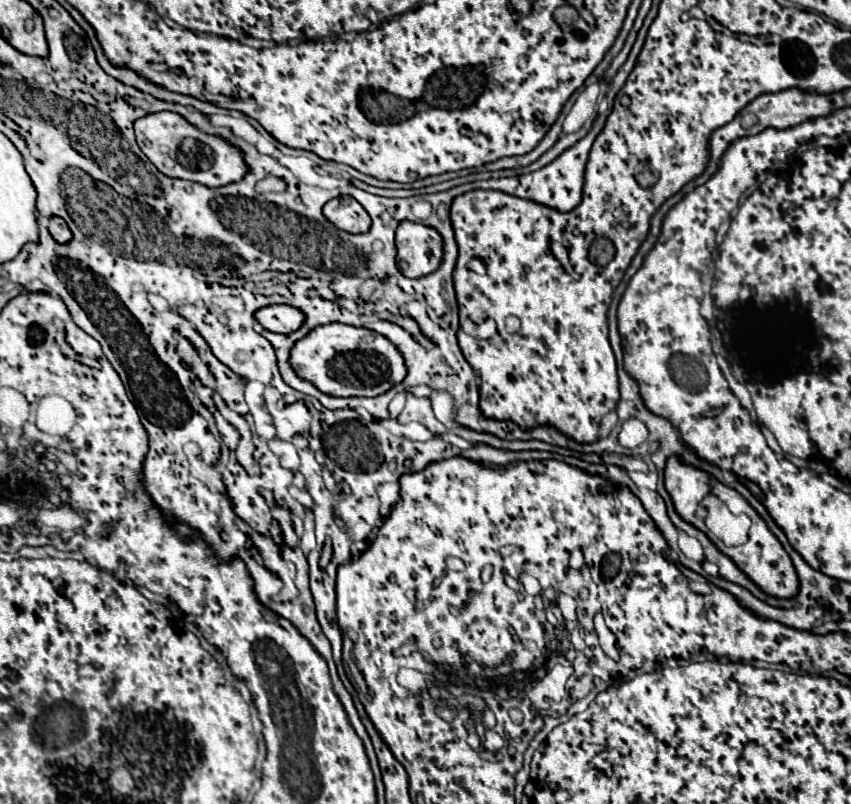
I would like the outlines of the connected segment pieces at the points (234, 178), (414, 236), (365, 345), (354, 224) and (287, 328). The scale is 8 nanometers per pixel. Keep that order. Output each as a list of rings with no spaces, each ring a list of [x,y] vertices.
[[[158,112],[142,116],[134,122],[136,142],[148,160],[166,176],[200,182],[204,186],[226,186],[238,182],[248,172],[240,150],[224,142],[220,136],[210,136],[188,124],[182,116],[172,112]]]
[[[400,222],[396,228],[396,264],[406,278],[420,278],[434,272],[442,262],[442,238],[436,230]]]
[[[338,322],[310,330],[292,346],[288,362],[302,380],[308,380],[328,396],[374,398],[400,384],[406,376],[404,358],[400,358],[396,346],[392,346],[392,342],[388,342],[382,334]]]
[[[340,196],[324,206],[324,216],[340,230],[350,234],[362,234],[370,226],[366,210],[350,196]]]
[[[284,304],[264,306],[254,312],[254,318],[262,324],[262,328],[278,334],[290,334],[300,328],[300,322],[304,322],[304,314],[300,314],[300,310]]]

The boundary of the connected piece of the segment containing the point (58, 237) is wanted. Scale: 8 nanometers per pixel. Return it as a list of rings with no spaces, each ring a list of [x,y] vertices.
[[[52,218],[50,220],[50,226],[48,226],[52,238],[58,242],[58,244],[68,244],[72,240],[72,232],[68,228],[68,224],[62,220],[62,218]]]

